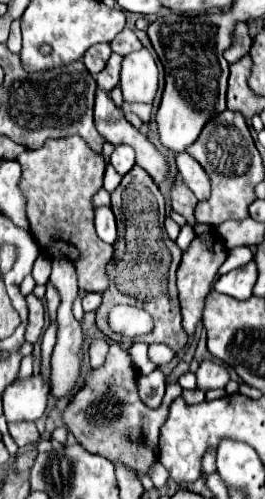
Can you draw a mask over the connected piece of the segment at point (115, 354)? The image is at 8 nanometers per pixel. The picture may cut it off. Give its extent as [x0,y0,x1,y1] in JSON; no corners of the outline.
[63,343,173,473]

